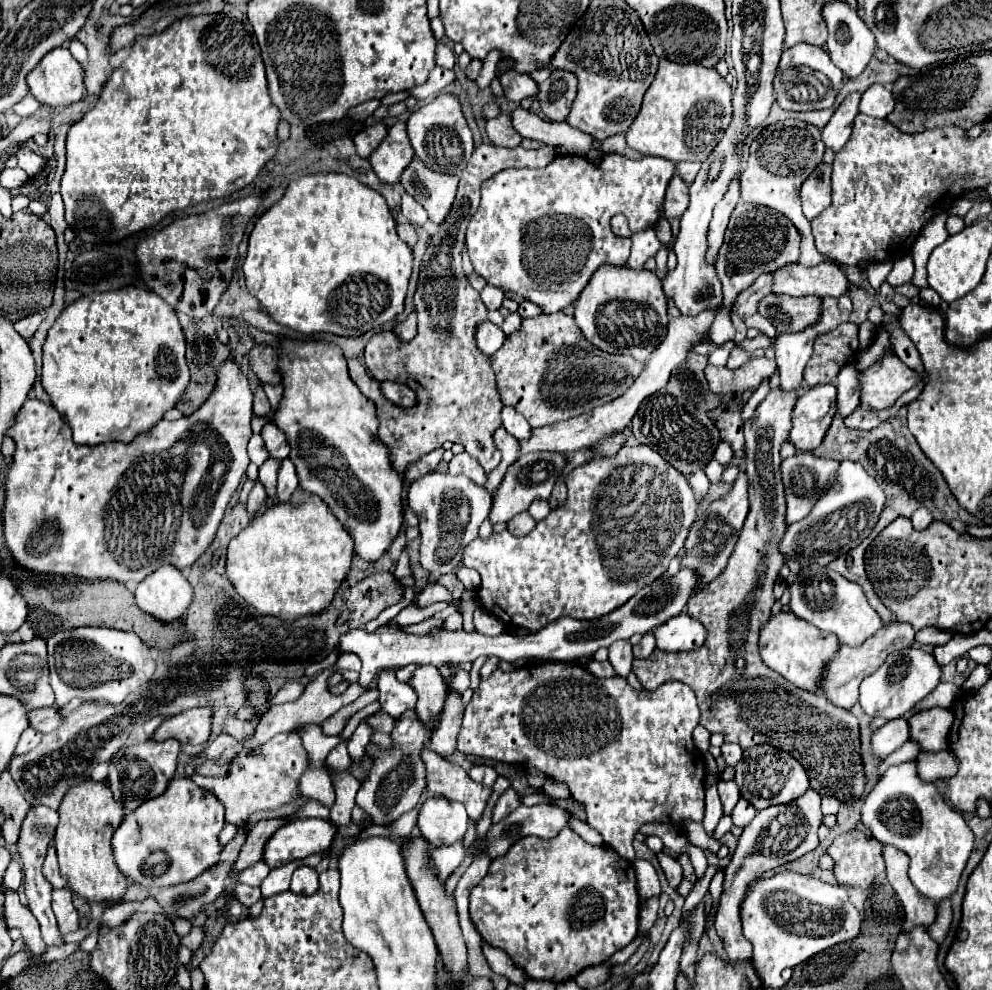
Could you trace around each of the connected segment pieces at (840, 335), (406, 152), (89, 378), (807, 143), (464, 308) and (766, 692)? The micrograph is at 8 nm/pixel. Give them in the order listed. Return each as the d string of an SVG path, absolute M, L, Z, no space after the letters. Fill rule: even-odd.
M842 323L814 341L814 353L806 365L806 385L832 383L838 371L858 353L858 325Z
M398 121L390 127L388 139L384 139L380 147L370 155L370 163L378 179L394 185L398 183L402 169L406 169L406 163L410 163L410 157L414 157L414 151L406 135L406 125Z
M126 285L108 293L90 293L68 305L50 327L44 343L42 387L72 429L76 443L128 441L154 427L182 397L186 383L190 383L184 353L186 341L176 311L154 291Z
M786 119L774 125L768 125L752 143L750 143L750 155L746 161L746 169L740 173L740 197L748 203L754 205L766 205L772 207L774 211L780 211L786 215L794 227L798 229L802 241L800 241L800 259L796 265L818 265L822 261L832 261L820 255L814 247L814 237L810 231L810 221L802 215L800 207L800 187L802 183L810 177L810 173L822 163L824 155L824 143L820 139L820 129L796 121L796 119Z
M492 143L478 145L470 157L470 163L460 173L460 185L452 209L438 225L438 231L430 237L422 259L416 289L418 335L404 343L394 331L378 329L364 349L364 363L374 379L366 375L366 369L358 359L347 359L351 379L376 405L380 421L378 437L388 447L390 463L400 475L406 473L410 463L442 447L446 441L462 443L486 473L494 471L502 461L502 455L492 439L496 427L502 423L502 401L496 389L496 373L490 357L478 349L474 339L478 325L488 319L488 309L482 303L480 293L472 289L462 271L464 237L468 221L480 205L480 185L486 179L508 167L546 167L554 157L556 155L550 145L540 149L504 149ZM380 381L404 385L414 383L414 387L422 387L422 409L402 409L394 405L382 395Z
M782 387L770 389L766 399L758 405L752 419L744 423L746 435L746 475L750 481L750 513L746 517L740 539L728 559L726 569L710 583L704 591L696 593L688 601L688 615L700 621L706 629L706 641L694 651L664 653L654 649L648 659L634 661L634 675L644 685L644 689L654 691L666 681L680 681L692 687L700 707L700 725L710 733L722 733L726 743L738 743L742 749L754 745L772 745L788 751L808 773L810 787L822 795L826 791L842 803L852 803L864 797L866 773L862 763L862 745L860 745L860 725L858 719L840 707L834 707L826 697L814 695L812 691L800 689L786 681L776 671L768 669L758 653L758 633L760 627L770 619L770 609L774 605L772 587L778 579L778 571L784 565L782 555L778 555L778 539L786 531L786 507L784 507L784 487L780 479L780 445L788 439L790 433L790 415L796 405L800 391L784 391Z

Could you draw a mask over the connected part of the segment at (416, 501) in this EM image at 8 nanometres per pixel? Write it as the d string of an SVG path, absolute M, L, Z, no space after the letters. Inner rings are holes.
M434 471L410 485L408 507L418 515L420 565L438 577L454 571L460 565L464 547L478 537L478 527L490 513L492 495L486 487L478 487L464 475Z

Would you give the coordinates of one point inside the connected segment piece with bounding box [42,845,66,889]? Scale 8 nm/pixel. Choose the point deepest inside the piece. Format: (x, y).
(51, 872)

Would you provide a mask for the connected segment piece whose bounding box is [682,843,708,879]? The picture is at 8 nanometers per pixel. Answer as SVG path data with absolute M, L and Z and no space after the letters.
M686 843L686 847L682 847L682 851L692 859L692 865L694 865L694 871L696 871L696 879L702 879L704 873L706 873L706 867L708 867L704 851L700 847L696 847L696 845L688 847L688 843Z

